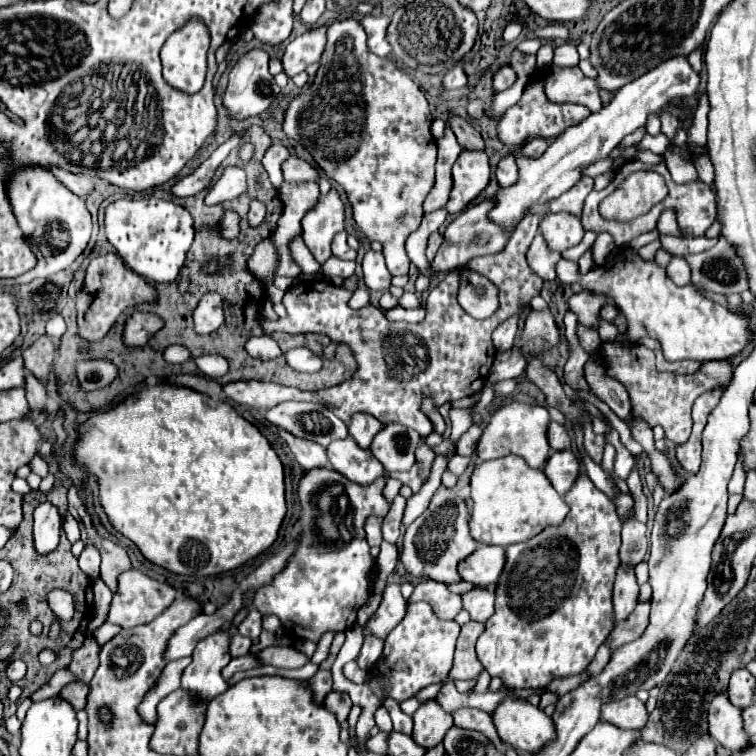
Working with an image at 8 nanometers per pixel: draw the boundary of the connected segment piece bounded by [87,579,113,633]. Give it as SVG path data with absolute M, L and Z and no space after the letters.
M101 579L93 581L93 593L95 593L95 611L93 611L93 617L91 617L89 627L87 627L89 633L107 621L107 613L109 613L111 599L113 599L113 593L109 591L109 587Z

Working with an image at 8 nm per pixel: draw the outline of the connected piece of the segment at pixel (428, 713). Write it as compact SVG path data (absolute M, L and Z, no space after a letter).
M435 699L421 703L419 709L413 713L413 721L413 739L425 749L441 743L445 733L453 727L453 717L445 713Z

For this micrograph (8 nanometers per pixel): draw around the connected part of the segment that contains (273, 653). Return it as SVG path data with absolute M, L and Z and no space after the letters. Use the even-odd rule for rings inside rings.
M267 647L257 657L261 657L263 665L273 665L281 669L299 669L309 661L305 653L293 647Z

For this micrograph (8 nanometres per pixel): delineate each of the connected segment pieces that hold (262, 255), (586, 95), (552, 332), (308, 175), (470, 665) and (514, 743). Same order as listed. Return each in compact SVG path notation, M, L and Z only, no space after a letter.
M271 237L263 239L257 247L253 257L249 259L249 269L257 279L269 279L271 283L275 281L275 271L279 263L279 253L277 247L273 245Z
M555 67L547 69L549 81L545 81L545 93L553 103L577 103L585 105L591 113L603 107L599 97L599 85L581 73L579 67Z
M549 309L545 311L531 311L527 321L525 321L525 331L523 331L523 339L529 341L529 339L545 339L549 341L551 347L557 347L559 345L559 327L551 315Z
M291 155L283 167L283 177L287 183L319 183L319 173L303 159Z
M469 621L467 625L461 627L457 649L455 649L455 659L453 659L453 669L449 671L449 677L445 681L453 683L457 679L475 679L479 675L483 665L477 661L475 641L483 629L485 625L477 621Z
M503 699L491 713L491 721L501 741L521 751L537 753L555 737L551 717L525 699Z

